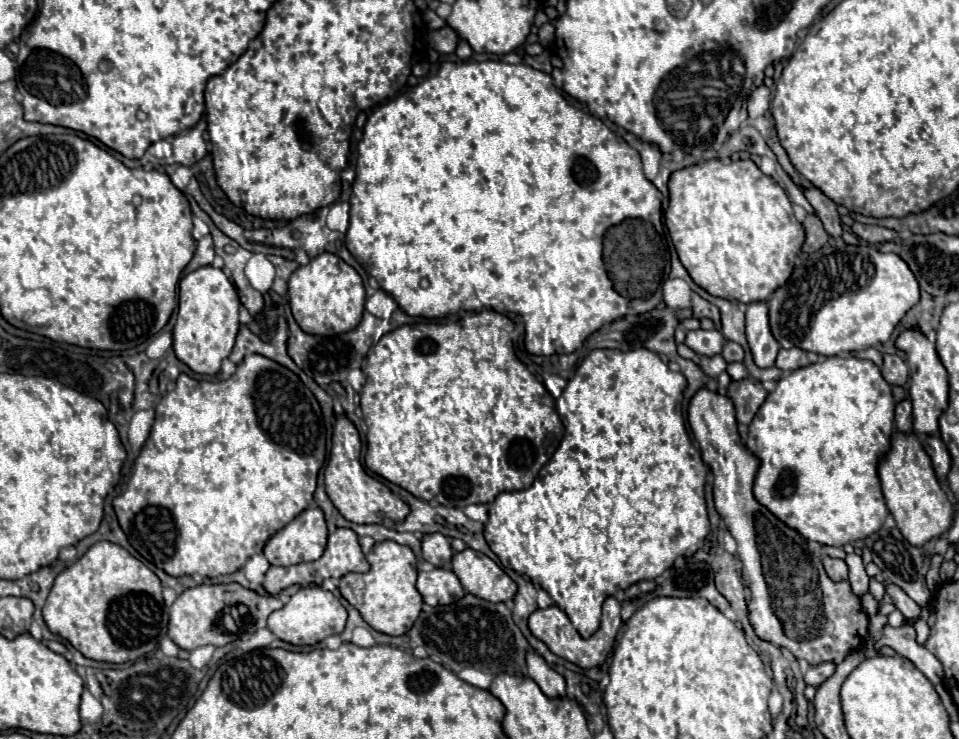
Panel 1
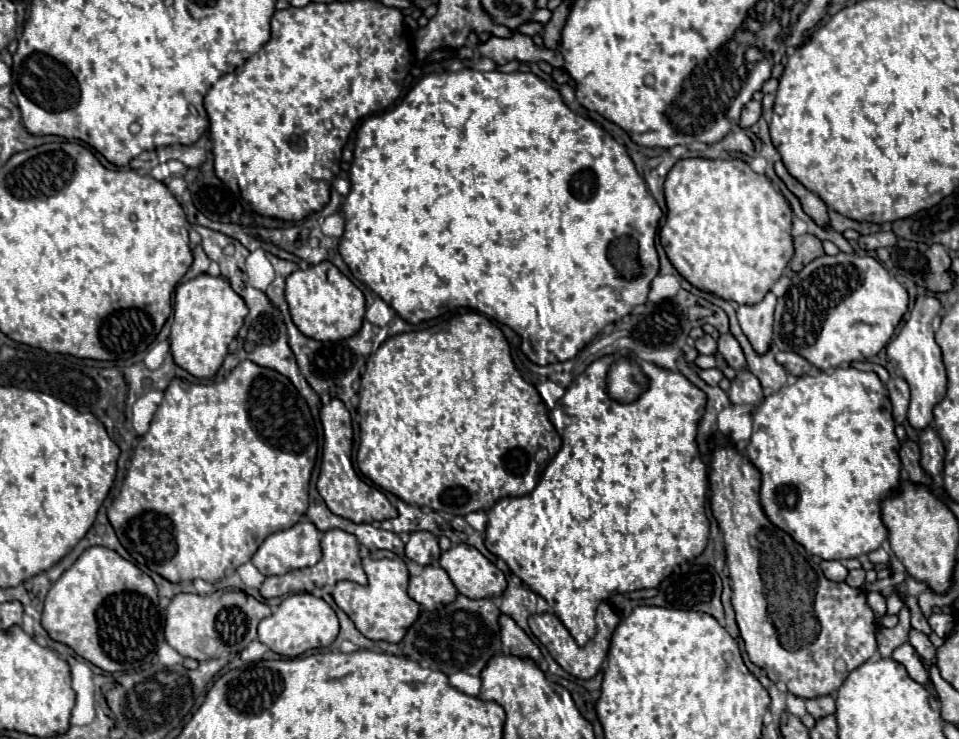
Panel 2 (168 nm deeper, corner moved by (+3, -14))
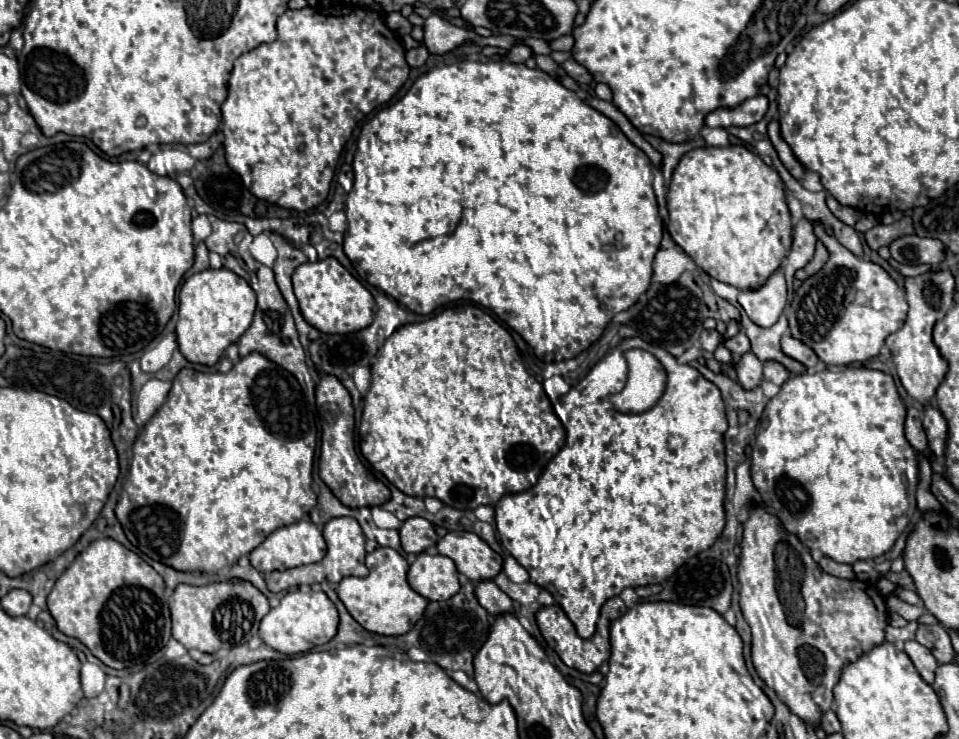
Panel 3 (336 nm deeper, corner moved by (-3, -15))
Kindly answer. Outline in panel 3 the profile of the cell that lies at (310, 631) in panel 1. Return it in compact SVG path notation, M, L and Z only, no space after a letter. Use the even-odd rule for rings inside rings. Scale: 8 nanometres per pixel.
M297 589L285 593L279 605L263 617L259 627L259 637L263 639L265 645L273 647L283 655L299 655L311 651L317 645L329 643L337 635L337 625L339 625L337 609L323 591Z

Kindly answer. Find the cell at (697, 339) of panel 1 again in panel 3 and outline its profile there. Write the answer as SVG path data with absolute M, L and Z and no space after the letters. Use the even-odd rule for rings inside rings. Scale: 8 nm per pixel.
M715 329L701 333L701 345L705 351L715 351L719 343L721 343L721 335Z

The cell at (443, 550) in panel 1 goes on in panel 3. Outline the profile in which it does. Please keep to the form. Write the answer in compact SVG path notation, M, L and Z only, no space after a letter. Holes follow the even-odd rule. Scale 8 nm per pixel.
M421 517L415 519L407 519L399 531L401 535L401 547L405 553L425 553L429 547L435 547L439 537L435 533L435 527Z

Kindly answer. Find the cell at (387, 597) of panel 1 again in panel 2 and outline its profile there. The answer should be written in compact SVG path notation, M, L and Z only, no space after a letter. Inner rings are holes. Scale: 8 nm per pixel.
M373 550L367 558L363 558L363 570L367 574L367 586L359 586L355 582L337 582L337 596L333 590L333 600L353 620L363 636L371 640L401 642L421 612L421 606L407 594L409 572L405 562L391 550Z

